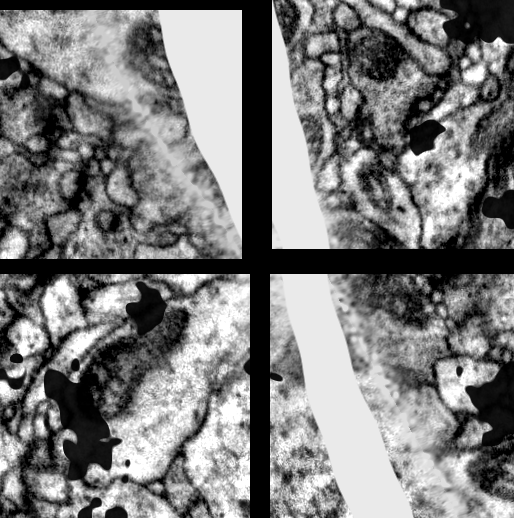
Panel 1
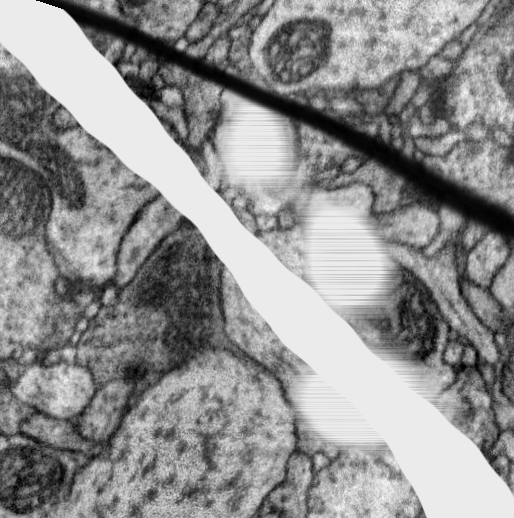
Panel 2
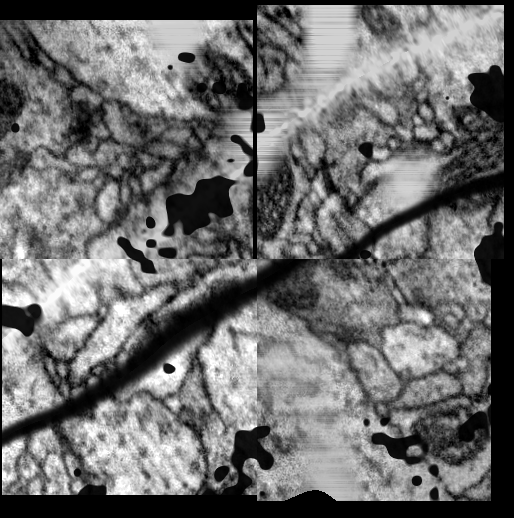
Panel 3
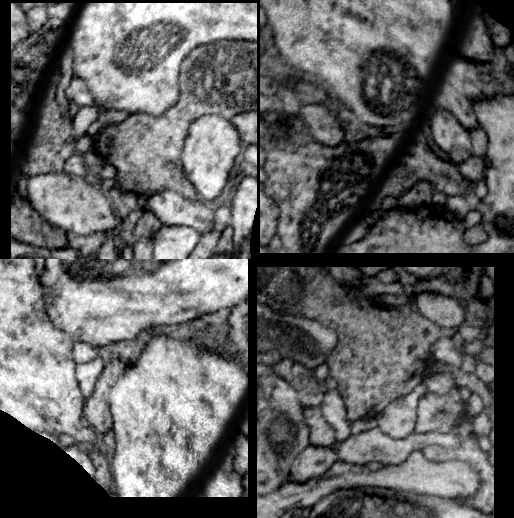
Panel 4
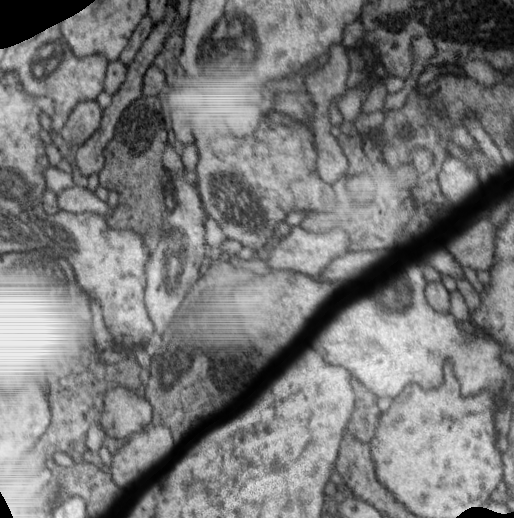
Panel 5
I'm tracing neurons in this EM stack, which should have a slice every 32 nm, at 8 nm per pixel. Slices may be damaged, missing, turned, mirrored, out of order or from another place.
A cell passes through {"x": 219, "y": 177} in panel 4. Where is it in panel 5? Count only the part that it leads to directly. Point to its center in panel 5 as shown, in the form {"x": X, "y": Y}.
{"x": 13, "y": 424}

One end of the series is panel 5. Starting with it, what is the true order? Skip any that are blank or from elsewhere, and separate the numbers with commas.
5, 1, 3, 2, 4

